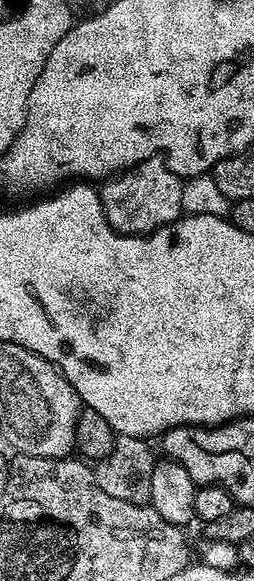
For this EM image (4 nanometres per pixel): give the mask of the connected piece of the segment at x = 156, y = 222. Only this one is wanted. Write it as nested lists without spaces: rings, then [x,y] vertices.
[[[161,158],[146,159],[143,163],[129,167],[127,171],[118,172],[117,175],[101,184],[102,216],[106,218],[108,225],[112,225],[114,231],[118,231],[122,235],[146,235],[157,227],[175,223],[183,214],[182,185],[183,180],[180,176],[172,173]]]

